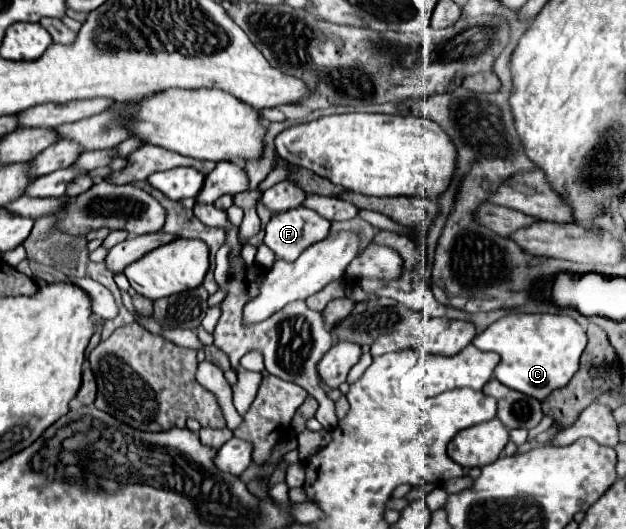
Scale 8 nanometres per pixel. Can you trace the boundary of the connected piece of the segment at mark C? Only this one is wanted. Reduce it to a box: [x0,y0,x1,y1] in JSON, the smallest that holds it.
[473,314,585,402]

